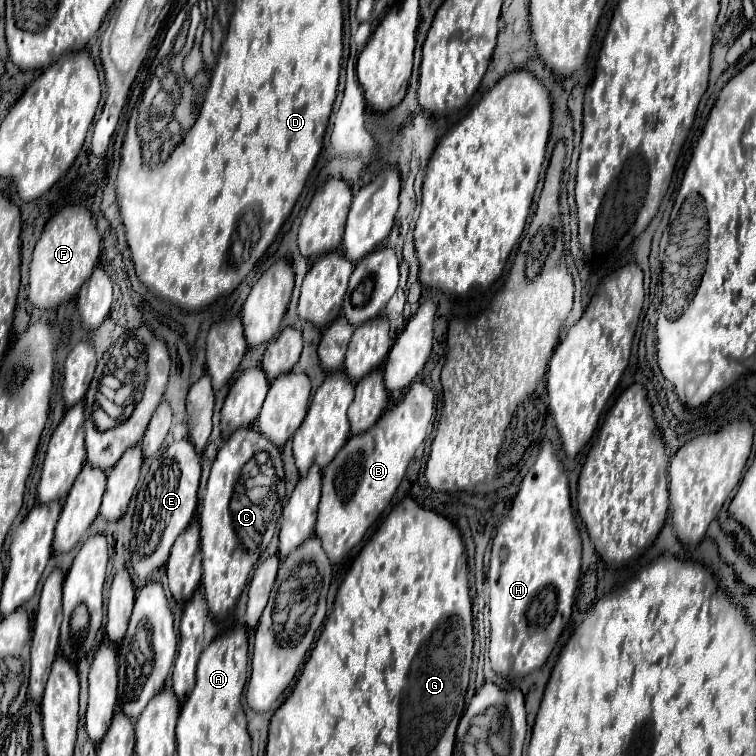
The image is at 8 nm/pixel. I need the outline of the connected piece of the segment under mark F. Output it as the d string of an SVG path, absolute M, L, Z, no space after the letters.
M68 205L58 211L44 227L30 263L30 289L28 299L34 307L48 311L56 309L60 303L76 297L84 281L98 265L100 257L100 235L92 213L84 205Z

